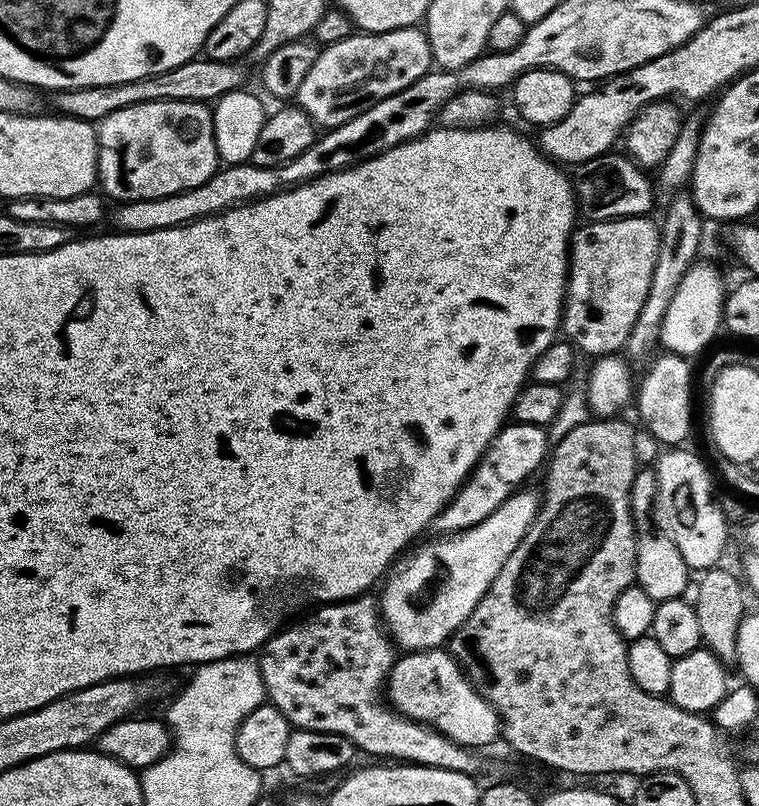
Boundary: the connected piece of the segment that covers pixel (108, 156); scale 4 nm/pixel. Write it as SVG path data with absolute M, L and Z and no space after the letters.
M142 102L114 110L105 120L99 121L96 133L98 142L98 184L105 197L116 202L166 198L210 179L218 171L216 139L212 125L212 108L198 102Z

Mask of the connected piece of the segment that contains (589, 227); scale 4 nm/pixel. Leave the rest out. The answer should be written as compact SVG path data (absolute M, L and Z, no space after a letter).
M648 216L593 220L581 223L573 231L568 253L568 289L564 291L562 313L562 332L573 348L581 353L584 351L591 358L599 358L619 353L627 345L630 330L634 330L634 322L638 322L638 314L642 314L642 306L650 290L659 245L657 221L652 221Z

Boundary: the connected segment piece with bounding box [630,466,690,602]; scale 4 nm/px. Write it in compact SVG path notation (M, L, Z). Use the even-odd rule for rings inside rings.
M644 466L637 471L630 494L632 520L636 523L636 579L635 583L655 602L661 600L678 600L685 595L688 588L690 569L687 562L678 554L674 542L661 534L654 523L656 507L656 470Z

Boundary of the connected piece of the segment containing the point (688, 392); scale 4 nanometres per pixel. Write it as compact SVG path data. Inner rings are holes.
M663 354L648 368L644 381L639 381L634 404L640 407L643 427L664 446L680 446L692 428L692 368L687 359ZM640 396L640 397L639 397Z

